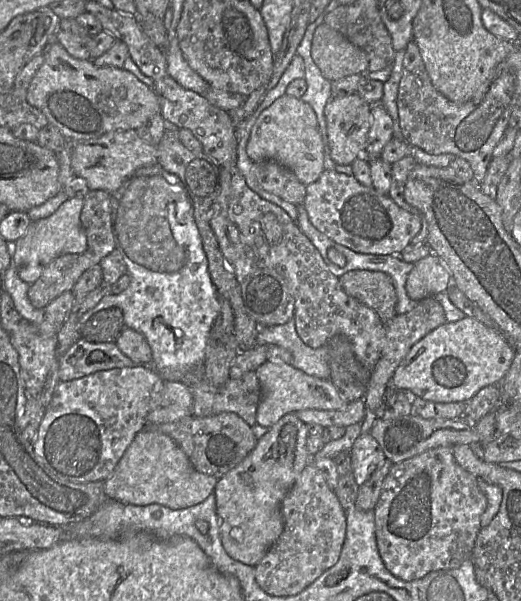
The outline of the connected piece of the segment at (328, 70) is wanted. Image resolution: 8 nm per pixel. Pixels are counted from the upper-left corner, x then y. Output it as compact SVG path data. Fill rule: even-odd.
M326 24L315 29L311 55L323 77L330 82L368 72L367 54Z

